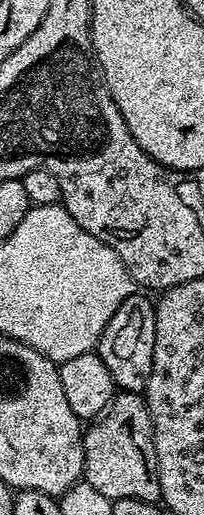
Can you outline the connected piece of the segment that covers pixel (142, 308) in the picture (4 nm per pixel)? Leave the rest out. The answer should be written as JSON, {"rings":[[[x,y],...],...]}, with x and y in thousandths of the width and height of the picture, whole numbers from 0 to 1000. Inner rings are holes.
{"rings":[[[662,571],[608,579],[608,586],[549,610],[529,633],[480,658],[480,693],[529,711],[564,748],[608,761],[711,763],[716,744],[745,726],[745,680],[765,641],[755,639],[755,600],[765,596],[730,573]]]}

